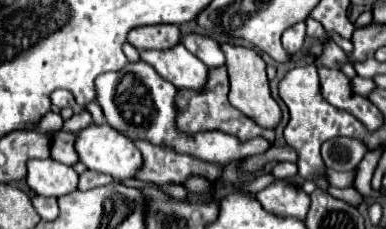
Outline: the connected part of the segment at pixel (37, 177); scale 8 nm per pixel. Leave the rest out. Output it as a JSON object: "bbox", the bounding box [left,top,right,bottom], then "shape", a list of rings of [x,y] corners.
{"bbox":[28,160,78,196],"shape":[[[30,160],[28,162],[28,186],[40,196],[66,196],[76,190],[78,174],[74,168],[56,160]]]}

